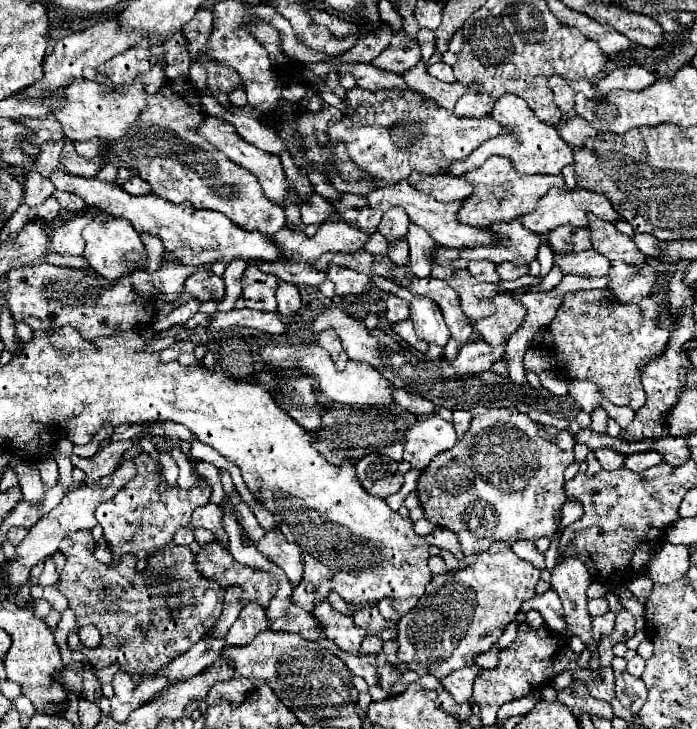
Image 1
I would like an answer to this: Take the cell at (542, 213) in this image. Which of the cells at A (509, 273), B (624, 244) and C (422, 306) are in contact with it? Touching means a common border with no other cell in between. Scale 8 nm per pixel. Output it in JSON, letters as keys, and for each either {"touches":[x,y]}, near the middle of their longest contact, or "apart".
{"A":"apart","B":{"touches":[597,217]},"C":"apart"}

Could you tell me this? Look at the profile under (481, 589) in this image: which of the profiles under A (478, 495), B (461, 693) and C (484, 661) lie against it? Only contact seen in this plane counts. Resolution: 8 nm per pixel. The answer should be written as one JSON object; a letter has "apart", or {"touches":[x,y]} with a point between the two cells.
{"A":{"touches":[493,543]},"B":{"touches":[458,669]},"C":{"touches":[484,651]}}

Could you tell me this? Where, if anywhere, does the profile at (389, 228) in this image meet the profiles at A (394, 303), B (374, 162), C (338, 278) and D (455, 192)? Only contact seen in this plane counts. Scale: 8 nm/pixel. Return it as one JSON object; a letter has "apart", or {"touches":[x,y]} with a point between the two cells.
{"A":"apart","B":"apart","C":"apart","D":"apart"}

